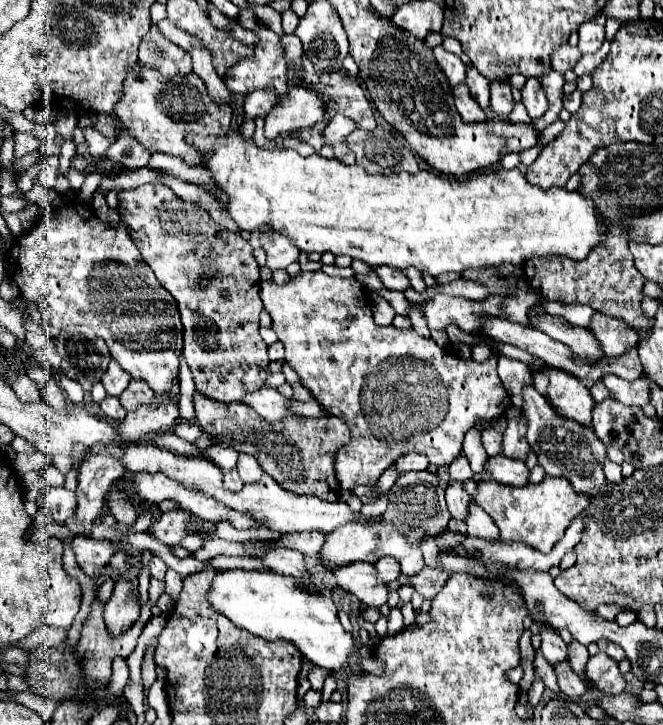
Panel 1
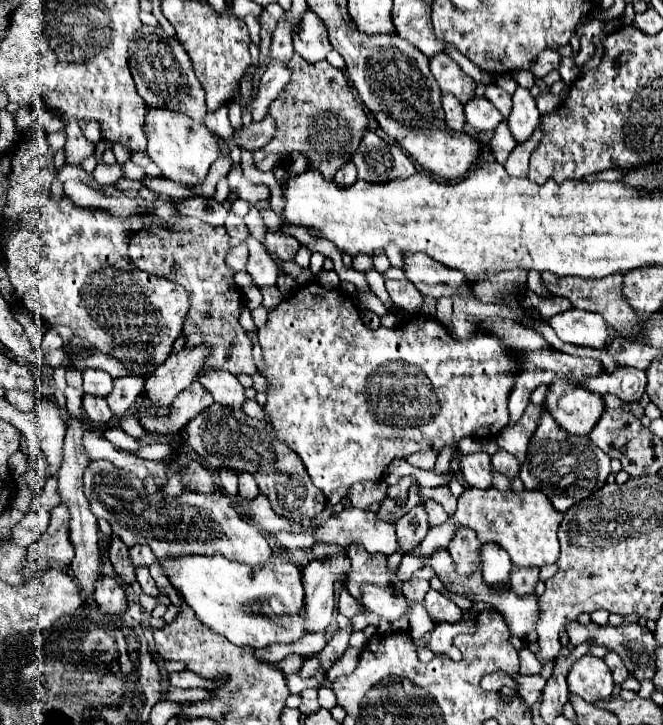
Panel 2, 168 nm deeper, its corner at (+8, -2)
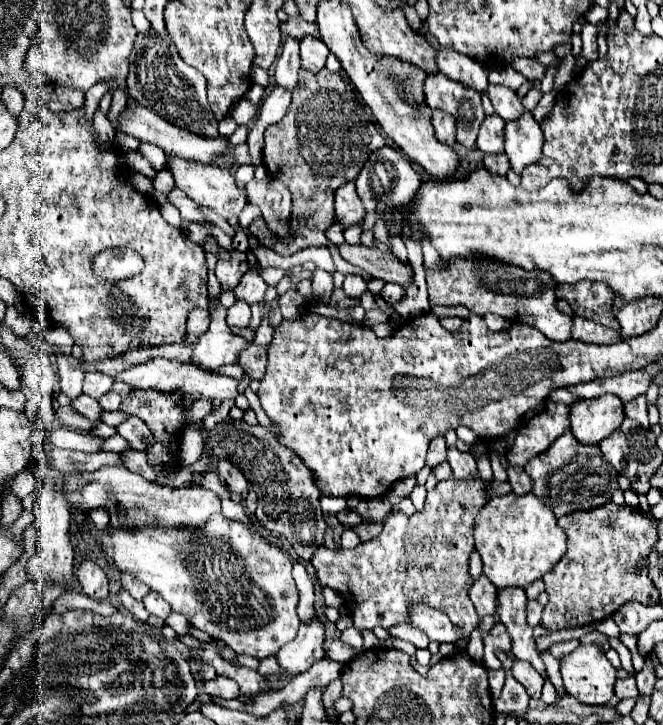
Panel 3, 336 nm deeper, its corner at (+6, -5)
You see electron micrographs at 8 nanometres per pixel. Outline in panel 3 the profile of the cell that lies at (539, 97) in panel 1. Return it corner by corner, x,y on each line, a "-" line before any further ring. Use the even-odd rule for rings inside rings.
525,112
519,120
507,122
505,126
505,154
515,174
527,164
533,164
541,158
543,132
531,112

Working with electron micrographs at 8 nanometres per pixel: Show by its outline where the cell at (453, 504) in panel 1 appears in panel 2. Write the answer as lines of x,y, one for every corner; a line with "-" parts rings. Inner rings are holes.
459,527
455,531
455,537
449,543
449,553
457,563
457,571
461,575
473,573
477,565
481,563
479,559
479,539
475,537
475,531
469,527

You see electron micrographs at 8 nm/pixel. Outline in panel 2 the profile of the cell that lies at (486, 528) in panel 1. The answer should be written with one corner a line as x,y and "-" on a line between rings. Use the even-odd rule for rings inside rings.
481,545
479,555
483,557
483,579
489,585
509,583
511,559
497,545

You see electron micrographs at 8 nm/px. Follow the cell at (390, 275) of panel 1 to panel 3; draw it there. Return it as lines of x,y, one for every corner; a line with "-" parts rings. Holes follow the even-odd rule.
385,284
383,290
379,292
379,296
381,296
387,304
397,304
397,302
403,300
405,290
403,290
399,284

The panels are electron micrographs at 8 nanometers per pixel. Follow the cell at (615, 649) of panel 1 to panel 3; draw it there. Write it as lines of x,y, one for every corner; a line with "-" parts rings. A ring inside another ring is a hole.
623,668
617,670
617,682
615,682
615,696
619,700
623,698
637,698
637,688
635,688
635,676
625,672

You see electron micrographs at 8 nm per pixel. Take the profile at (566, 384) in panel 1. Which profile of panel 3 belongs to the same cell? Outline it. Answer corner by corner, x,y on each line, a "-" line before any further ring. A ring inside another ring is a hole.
613,394
579,400
569,414
571,432
581,444
599,444
621,426
623,418
623,402

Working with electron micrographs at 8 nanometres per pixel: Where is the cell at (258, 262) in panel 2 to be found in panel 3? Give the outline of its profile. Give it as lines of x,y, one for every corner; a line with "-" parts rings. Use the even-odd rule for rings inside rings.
249,270
241,278
239,286
235,288
235,298
237,300
243,300
243,302
247,302
251,306
251,304
257,304
257,302
263,300
265,290
267,290
267,284
261,278
261,274
257,270

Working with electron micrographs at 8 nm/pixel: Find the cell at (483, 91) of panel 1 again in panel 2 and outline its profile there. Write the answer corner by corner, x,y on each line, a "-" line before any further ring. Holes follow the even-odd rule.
477,95
465,105
465,117
473,133
493,131
497,123
503,119
501,113
491,105
491,101
487,101
485,97
477,97

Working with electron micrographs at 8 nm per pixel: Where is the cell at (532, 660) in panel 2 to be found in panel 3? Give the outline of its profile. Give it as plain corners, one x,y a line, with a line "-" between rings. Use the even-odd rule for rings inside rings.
515,660
513,662
513,668
511,668
511,674
513,678
527,690
527,694
531,698
541,698
541,688
543,688
543,678
539,672
535,672
531,668
531,664
527,662
521,662
521,660

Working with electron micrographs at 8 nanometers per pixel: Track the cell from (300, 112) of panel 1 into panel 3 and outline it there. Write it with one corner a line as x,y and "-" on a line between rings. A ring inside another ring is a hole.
133,104
133,106
127,106
121,110
119,118
119,128
121,132
129,134
129,136
135,136
143,142
151,142
159,148
163,148
165,152
173,152
185,160
193,160
193,162
201,162
201,164
211,164
215,160
215,154
221,154
225,152
225,156
231,156
235,158
237,164
251,164
251,156
249,156
249,150
247,150
247,144
241,144
237,148
227,148
225,144
225,138
223,136
217,136
217,138
203,138
203,136
197,136
197,134
191,134
191,132
185,132
185,128
177,128
173,124
169,124
167,120
163,120
161,116
157,116
155,112
149,112
149,108
141,106
141,104

